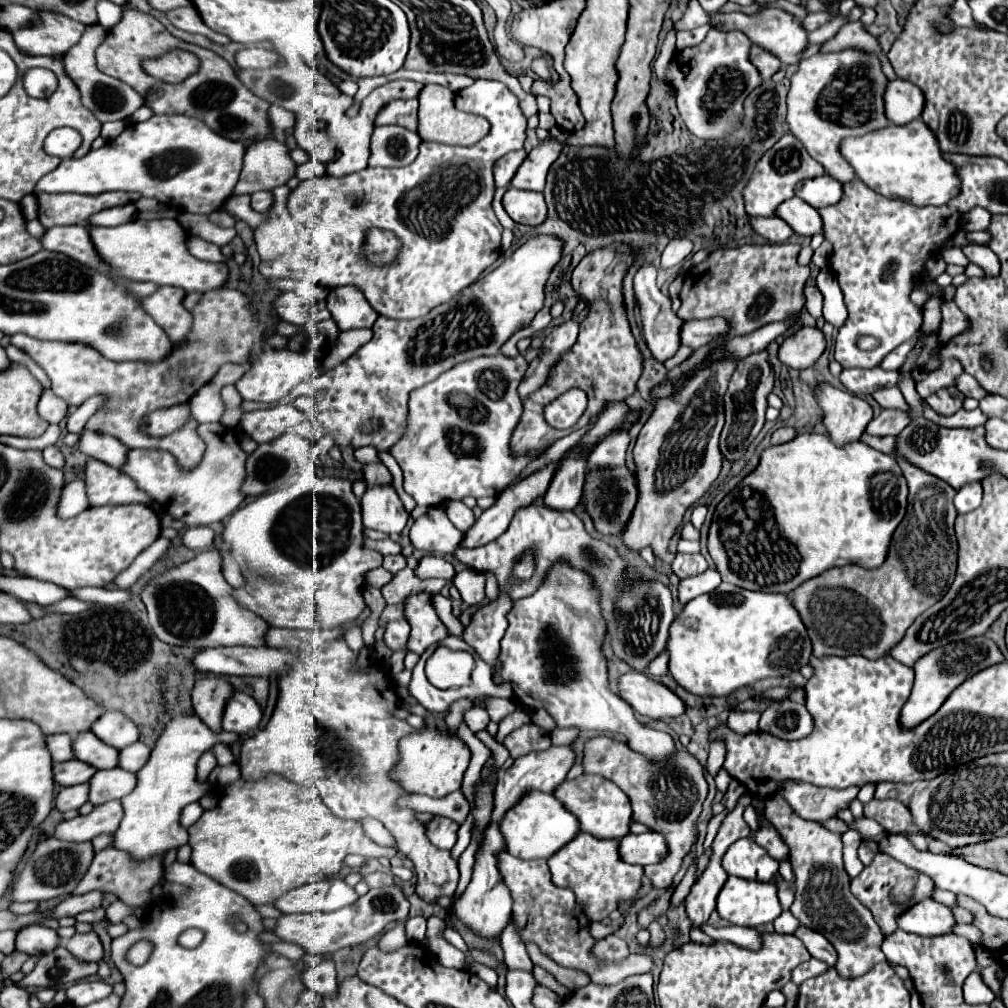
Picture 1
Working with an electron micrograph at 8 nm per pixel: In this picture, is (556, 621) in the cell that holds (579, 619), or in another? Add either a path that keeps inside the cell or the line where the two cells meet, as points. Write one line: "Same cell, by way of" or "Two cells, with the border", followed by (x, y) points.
Same cell, by way of (567, 623)

